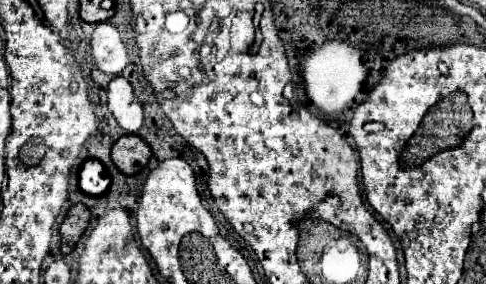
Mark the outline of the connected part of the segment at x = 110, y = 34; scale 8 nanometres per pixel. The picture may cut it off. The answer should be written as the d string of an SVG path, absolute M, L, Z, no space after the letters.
M100 22L92 32L92 58L100 72L118 76L128 64L128 52L120 40L120 32L114 24Z

